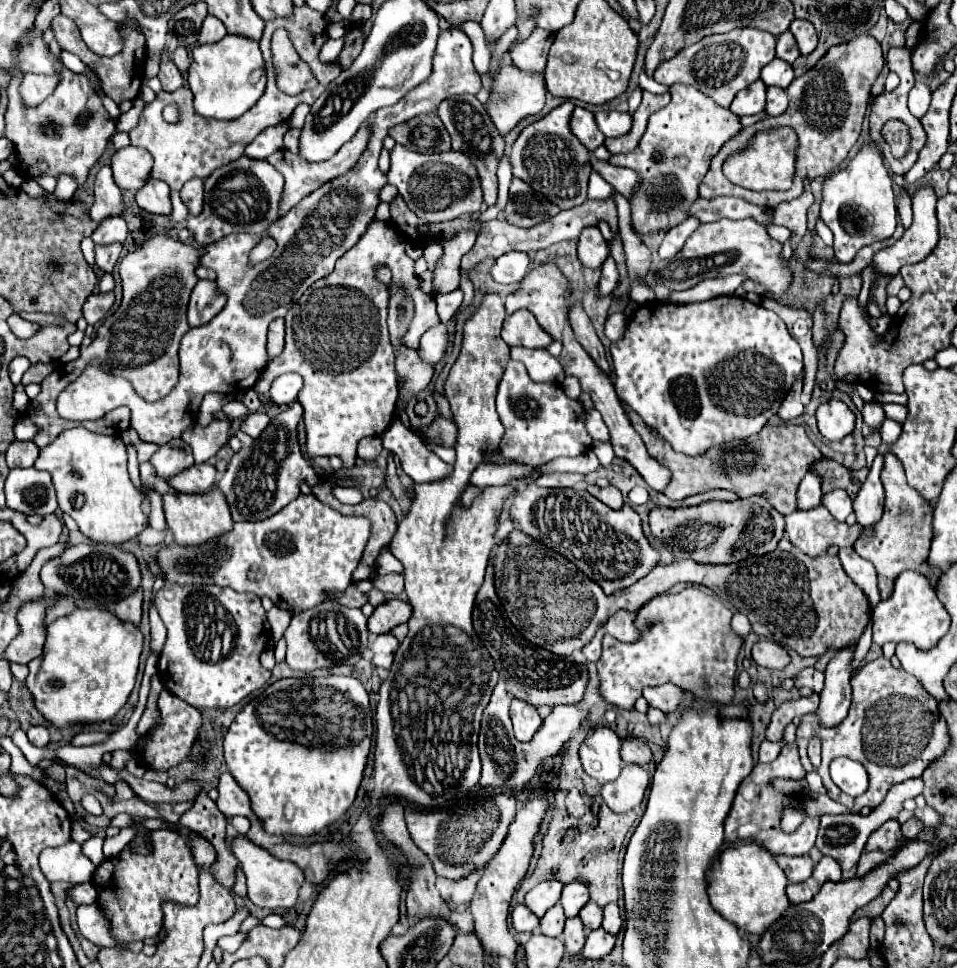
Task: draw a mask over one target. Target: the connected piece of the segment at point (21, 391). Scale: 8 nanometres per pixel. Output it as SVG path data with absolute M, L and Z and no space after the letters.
M21 383L15 386L14 396L13 396L13 408L20 414L23 414L28 406L29 398L25 393L25 388Z

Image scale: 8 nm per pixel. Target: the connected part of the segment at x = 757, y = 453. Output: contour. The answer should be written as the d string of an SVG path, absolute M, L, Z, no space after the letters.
M621 403L625 413L629 415L631 425L641 435L647 451L651 457L655 457L661 465L669 467L673 473L671 483L667 485L665 495L675 501L683 501L691 495L705 493L709 489L729 489L739 495L739 499L749 499L751 495L763 495L781 515L789 515L797 509L797 487L809 469L811 463L819 461L823 455L813 445L813 441L807 437L803 425L765 425L759 433L751 435L749 439L737 439L733 441L733 449L713 447L703 455L689 457L683 453L675 453L667 441L663 441L651 427L627 407L627 403Z

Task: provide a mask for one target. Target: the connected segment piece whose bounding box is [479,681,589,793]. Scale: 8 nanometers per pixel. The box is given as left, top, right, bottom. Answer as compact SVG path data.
M499 681L493 689L491 701L483 711L481 719L481 733L479 733L479 753L481 753L481 763L483 763L483 773L481 773L481 787L493 787L493 789L507 789L521 793L533 777L539 775L539 767L543 761L555 757L559 749L571 739L571 735L587 725L587 711L579 705L557 705L553 713L545 719L541 729L537 731L537 737L531 743L519 743L513 737L511 731L511 719L509 719L509 705L511 697L505 691L505 683Z

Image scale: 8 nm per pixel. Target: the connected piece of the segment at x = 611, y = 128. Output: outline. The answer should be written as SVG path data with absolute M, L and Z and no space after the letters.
M609 111L609 113L595 113L595 121L605 137L623 137L631 131L633 117L629 113Z

